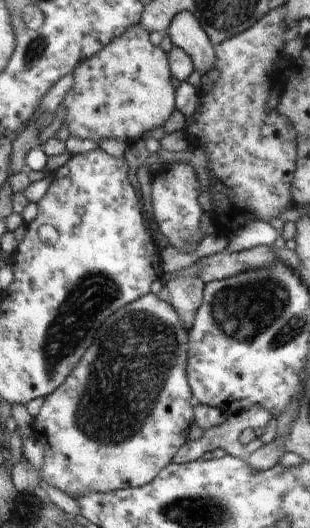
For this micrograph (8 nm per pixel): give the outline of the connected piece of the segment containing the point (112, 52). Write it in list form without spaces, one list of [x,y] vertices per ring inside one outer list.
[[[141,26],[129,28],[119,39],[104,47],[97,55],[81,64],[74,72],[75,83],[61,103],[61,108],[67,109],[63,124],[66,124],[71,137],[91,139],[101,142],[103,139],[115,139],[123,142],[137,141],[145,133],[163,127],[173,112],[176,90],[173,88],[168,64],[168,56],[160,46],[150,41],[150,34]]]

